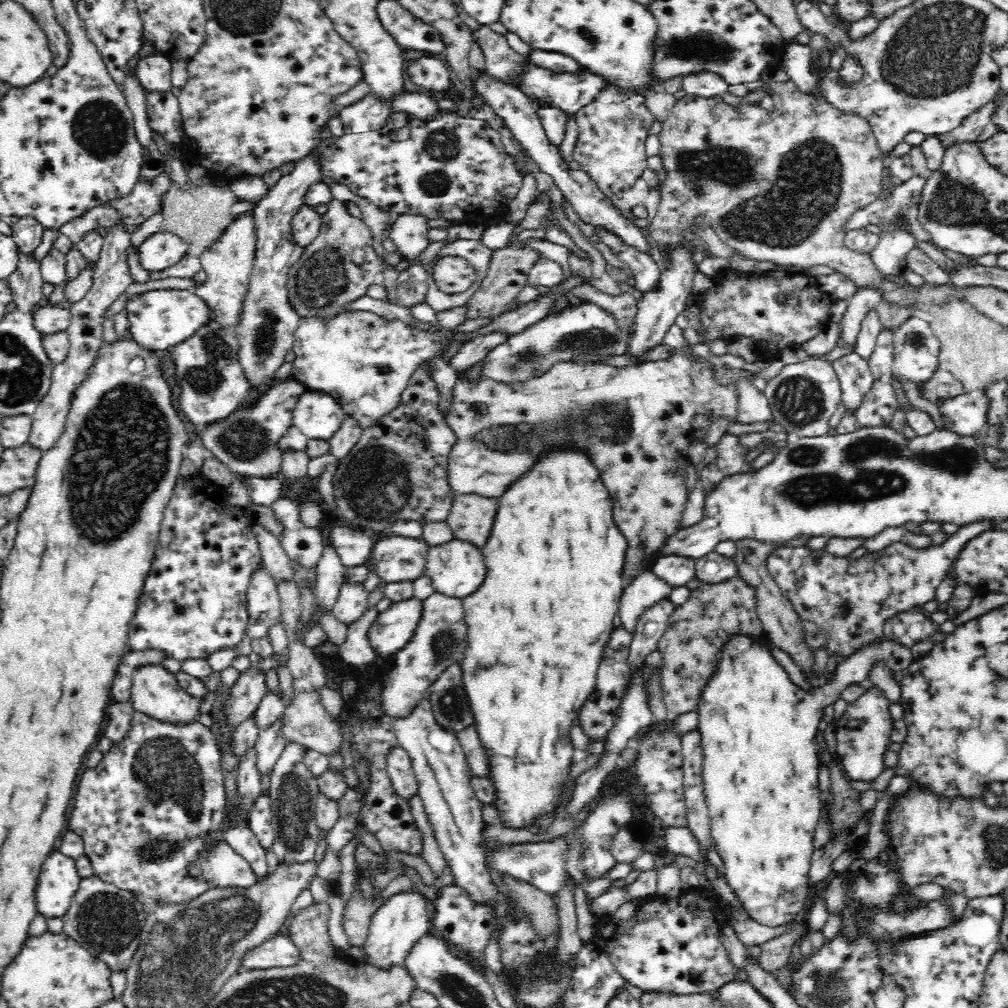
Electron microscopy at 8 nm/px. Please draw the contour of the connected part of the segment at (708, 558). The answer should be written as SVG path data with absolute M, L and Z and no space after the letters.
M715 550L702 558L695 559L695 576L704 583L726 582L739 576L738 561Z

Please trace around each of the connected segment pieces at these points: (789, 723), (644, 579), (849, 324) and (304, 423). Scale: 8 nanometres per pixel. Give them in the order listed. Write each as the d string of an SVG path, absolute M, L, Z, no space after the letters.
M734 631L728 638L724 640L724 644L720 646L720 650L716 654L716 663L713 664L712 674L708 676L708 682L705 683L700 694L700 702L698 702L698 722L697 732L701 736L701 746L703 750L703 773L702 784L704 785L704 796L707 809L711 820L711 833L714 839L716 852L721 856L725 866L724 876L728 884L734 889L734 892L740 898L740 902L744 905L747 914L753 920L766 926L784 926L784 924L792 923L803 917L802 908L806 906L806 896L810 888L808 888L808 872L810 868L811 856L814 850L814 835L816 827L821 819L823 802L820 797L820 789L818 789L818 768L821 763L818 759L818 753L825 746L819 746L816 740L818 734L818 722L824 716L824 708L834 704L836 700L841 698L841 692L850 685L860 685L861 682L869 678L870 671L873 669L874 663L884 663L894 673L901 673L913 660L912 650L910 646L904 646L901 642L896 642L887 636L874 640L872 644L866 644L862 648L858 648L854 654L843 657L842 661L836 666L834 672L827 684L812 692L805 692L798 686L794 685L788 677L788 672L776 662L776 658L772 656L768 645L770 641L768 637L754 634L747 634L747 631Z
M654 570L640 573L626 586L619 601L619 612L623 627L636 630L640 615L663 599L669 599L673 586L655 575Z
M860 286L854 296L847 301L847 311L841 320L841 342L839 346L853 346L857 341L861 322L866 314L875 309L878 304L885 300L883 290L873 286Z
M305 390L293 409L293 426L310 439L332 438L345 418L343 406L327 392Z

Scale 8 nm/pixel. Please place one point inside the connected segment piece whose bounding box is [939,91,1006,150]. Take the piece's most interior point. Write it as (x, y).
(970, 130)

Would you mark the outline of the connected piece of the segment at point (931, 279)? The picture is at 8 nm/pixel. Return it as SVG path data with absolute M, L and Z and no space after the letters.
M918 246L914 247L906 257L907 266L910 271L920 274L924 282L932 287L948 285L954 289L960 290L961 287L951 282L951 276L940 268L936 257L930 257L925 251Z

